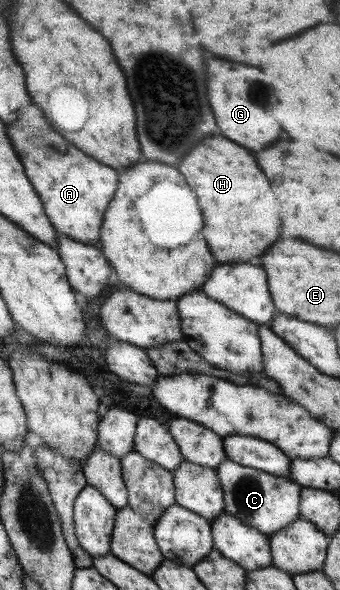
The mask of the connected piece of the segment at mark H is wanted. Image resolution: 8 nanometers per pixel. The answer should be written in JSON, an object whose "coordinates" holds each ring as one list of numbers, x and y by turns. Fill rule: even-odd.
{"coordinates":[[206,137,182,159,178,169,198,197,198,207,204,219,202,235,218,263,252,261,278,241,280,203,246,149,224,137]]}

